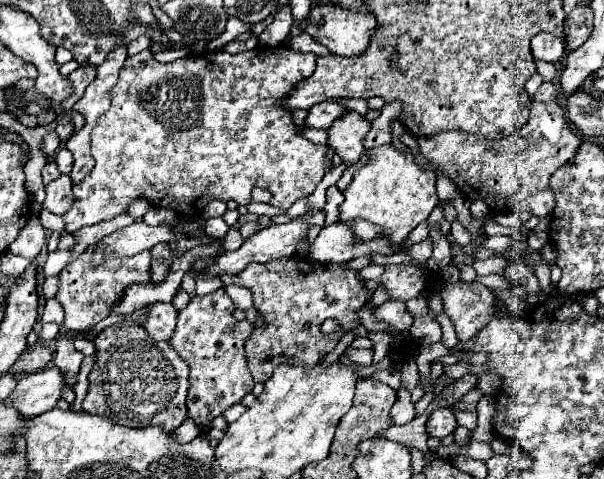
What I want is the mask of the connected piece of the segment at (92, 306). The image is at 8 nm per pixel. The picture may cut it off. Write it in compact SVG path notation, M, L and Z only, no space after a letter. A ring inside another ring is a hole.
M96 244L88 246L76 260L72 260L60 274L60 286L56 300L62 304L66 320L64 328L70 332L84 332L104 320L116 300L120 300L124 288L132 282L150 282L150 252L140 252L130 258L112 256L104 260L100 266L92 266L92 258L96 254Z

